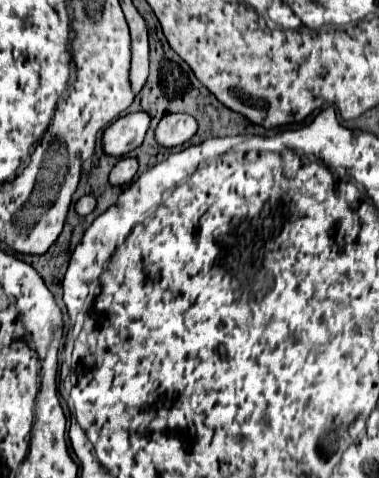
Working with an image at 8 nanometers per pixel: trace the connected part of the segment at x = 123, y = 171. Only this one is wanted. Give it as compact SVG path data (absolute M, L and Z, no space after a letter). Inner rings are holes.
M124 157L120 159L114 169L110 171L110 185L124 185L134 179L138 171L138 161L134 157Z

